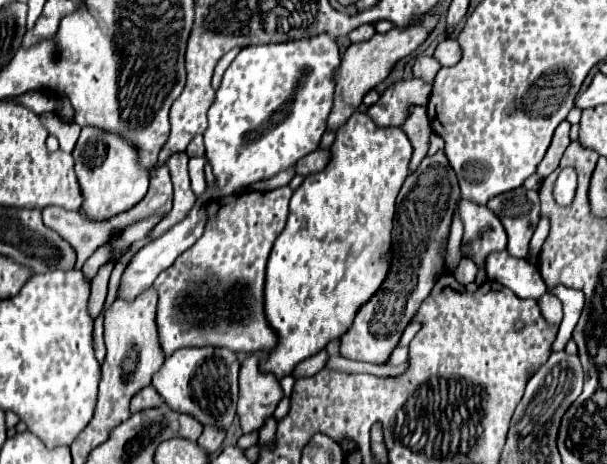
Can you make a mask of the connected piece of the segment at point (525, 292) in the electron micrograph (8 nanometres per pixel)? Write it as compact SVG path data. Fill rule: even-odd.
M494 253L486 263L488 279L502 283L522 299L540 299L546 293L546 285L538 267L528 261L510 257L510 253Z

